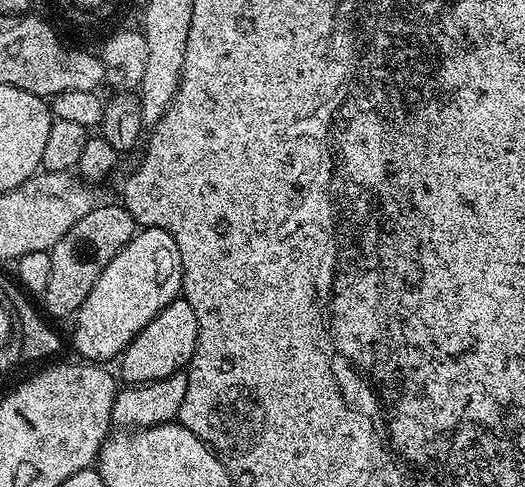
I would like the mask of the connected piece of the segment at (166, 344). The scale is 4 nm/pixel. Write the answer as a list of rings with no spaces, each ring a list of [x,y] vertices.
[[[185,298],[173,300],[136,338],[120,357],[122,363],[121,379],[127,385],[147,384],[156,382],[160,378],[168,378],[172,374],[183,371],[189,365],[190,359],[194,356],[194,351],[198,345],[198,323],[196,313],[192,311],[192,306],[188,306]]]

